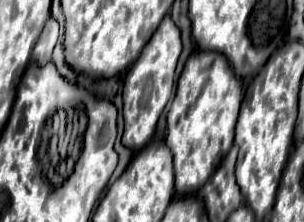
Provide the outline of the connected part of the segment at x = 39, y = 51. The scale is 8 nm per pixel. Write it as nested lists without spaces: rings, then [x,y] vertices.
[[[51,17],[51,19],[45,23],[45,27],[43,27],[43,31],[41,31],[41,37],[39,37],[39,41],[35,43],[35,47],[33,47],[31,59],[37,61],[39,65],[49,63],[49,61],[51,61],[51,51],[53,51],[55,43],[57,43],[57,37],[59,37],[59,23]]]

